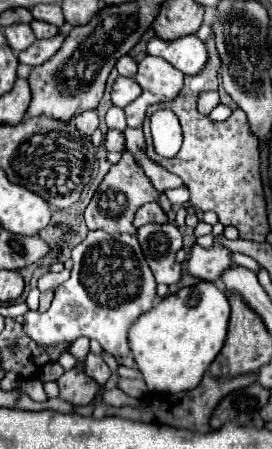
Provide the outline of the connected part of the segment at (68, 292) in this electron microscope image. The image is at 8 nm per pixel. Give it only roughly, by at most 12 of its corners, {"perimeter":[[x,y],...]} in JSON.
{"perimeter":[[136,234],[88,236],[24,332],[126,356],[156,282]]}

